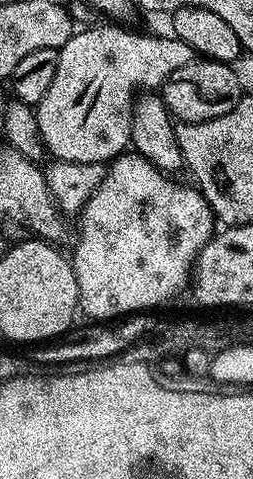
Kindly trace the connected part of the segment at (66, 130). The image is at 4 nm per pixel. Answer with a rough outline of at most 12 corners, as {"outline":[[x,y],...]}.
{"outline":[[79,28],[36,106],[51,158],[131,144],[136,91],[195,60],[175,37]]}

